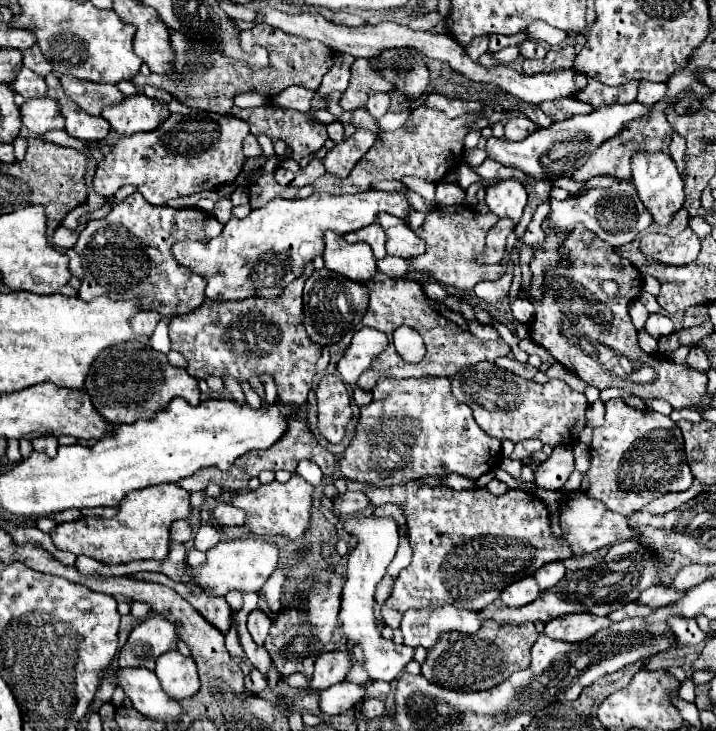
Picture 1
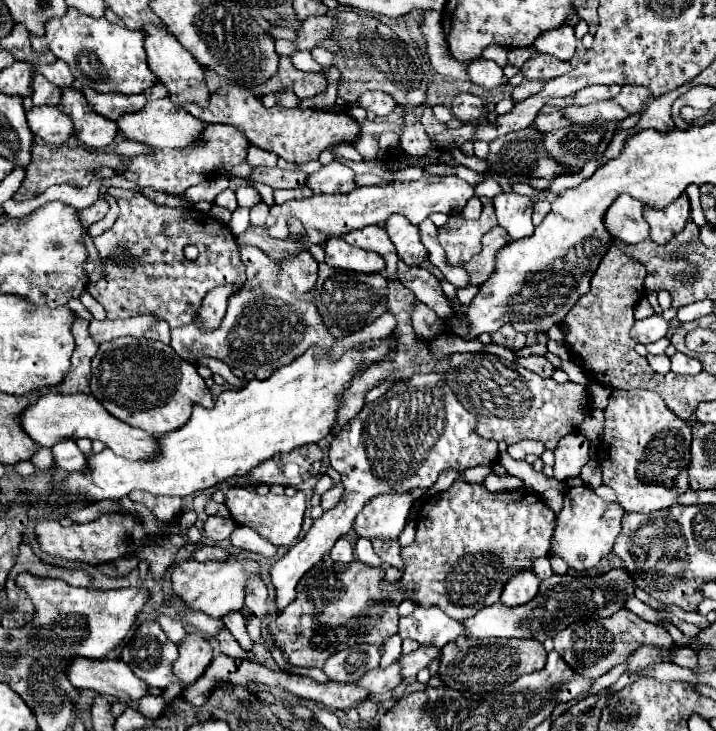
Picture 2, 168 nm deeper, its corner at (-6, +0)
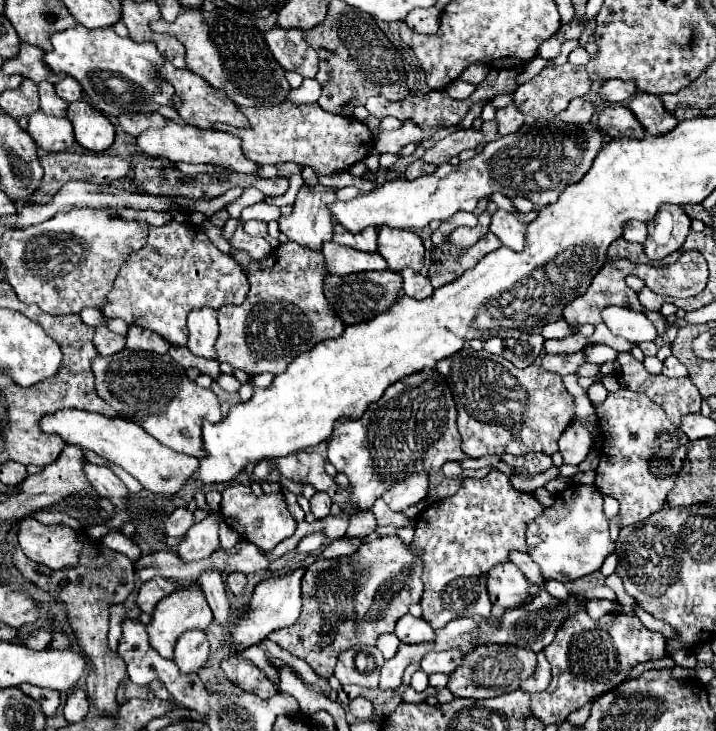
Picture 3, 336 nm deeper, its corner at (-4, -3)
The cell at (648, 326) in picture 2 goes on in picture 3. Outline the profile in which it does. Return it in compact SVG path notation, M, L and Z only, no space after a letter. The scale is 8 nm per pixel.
M606 307L602 311L602 319L614 335L624 337L630 343L654 341L658 337L658 329L650 319L646 319L642 313L628 311L624 307Z

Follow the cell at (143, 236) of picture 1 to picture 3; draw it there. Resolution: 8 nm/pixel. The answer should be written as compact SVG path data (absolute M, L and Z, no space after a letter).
M168 221L162 227L150 227L146 247L126 257L102 313L108 319L124 319L128 325L152 329L172 345L186 345L186 317L192 309L242 303L248 289L250 283L242 267L222 253L200 227L190 221Z

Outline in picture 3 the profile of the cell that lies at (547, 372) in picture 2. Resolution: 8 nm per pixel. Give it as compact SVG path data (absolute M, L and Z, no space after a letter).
M572 353L572 355L544 355L540 359L540 367L550 371L550 373L558 373L558 375L570 375L576 373L578 367L584 363L584 353Z

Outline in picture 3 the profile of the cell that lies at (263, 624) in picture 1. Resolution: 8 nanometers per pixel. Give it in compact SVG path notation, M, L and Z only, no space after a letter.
M230 573L230 575L228 575L228 587L230 587L230 591L232 591L236 597L244 595L244 593L246 593L246 587L248 587L246 575L244 575L244 573Z

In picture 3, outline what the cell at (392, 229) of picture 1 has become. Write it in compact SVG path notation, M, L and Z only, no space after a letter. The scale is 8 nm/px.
M380 227L378 253L388 261L388 267L392 271L402 271L404 267L410 267L414 271L422 269L424 245L414 231Z

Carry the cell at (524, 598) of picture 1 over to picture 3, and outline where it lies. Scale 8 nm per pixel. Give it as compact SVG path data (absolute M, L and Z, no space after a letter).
M502 563L490 569L490 599L498 611L516 609L518 605L528 601L530 581L514 563Z

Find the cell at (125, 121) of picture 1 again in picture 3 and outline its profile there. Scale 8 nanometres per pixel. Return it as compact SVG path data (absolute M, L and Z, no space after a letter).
M166 119L166 125L162 129L146 129L136 137L138 147L150 155L150 157L166 157L170 161L184 161L184 163L210 163L210 165L220 165L228 167L236 173L254 173L256 163L246 161L238 137L216 131L216 129L200 129L194 125L180 125L172 119Z

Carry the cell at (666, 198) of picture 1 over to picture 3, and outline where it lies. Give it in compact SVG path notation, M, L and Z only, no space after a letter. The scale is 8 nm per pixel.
M662 205L656 217L648 223L646 255L656 261L678 251L690 231L690 217L680 205Z

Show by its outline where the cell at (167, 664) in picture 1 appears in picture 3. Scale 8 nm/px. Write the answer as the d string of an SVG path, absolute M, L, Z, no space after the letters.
M186 631L174 647L174 661L180 673L198 673L208 661L210 645L204 631Z

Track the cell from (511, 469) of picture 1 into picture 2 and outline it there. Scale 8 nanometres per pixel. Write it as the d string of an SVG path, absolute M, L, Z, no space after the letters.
M477 466L466 469L461 473L461 480L470 484L482 483L484 479L492 472L490 466Z

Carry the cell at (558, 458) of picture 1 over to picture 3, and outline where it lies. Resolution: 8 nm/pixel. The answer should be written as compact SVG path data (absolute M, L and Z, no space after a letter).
M572 421L558 439L558 449L566 465L580 465L592 447L592 435L582 421Z

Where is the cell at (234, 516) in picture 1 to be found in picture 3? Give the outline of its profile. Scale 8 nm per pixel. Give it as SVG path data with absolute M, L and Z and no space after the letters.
M206 517L204 521L190 527L190 531L186 533L186 537L178 547L178 555L184 561L198 561L208 557L216 549L220 549L218 521L212 517Z

